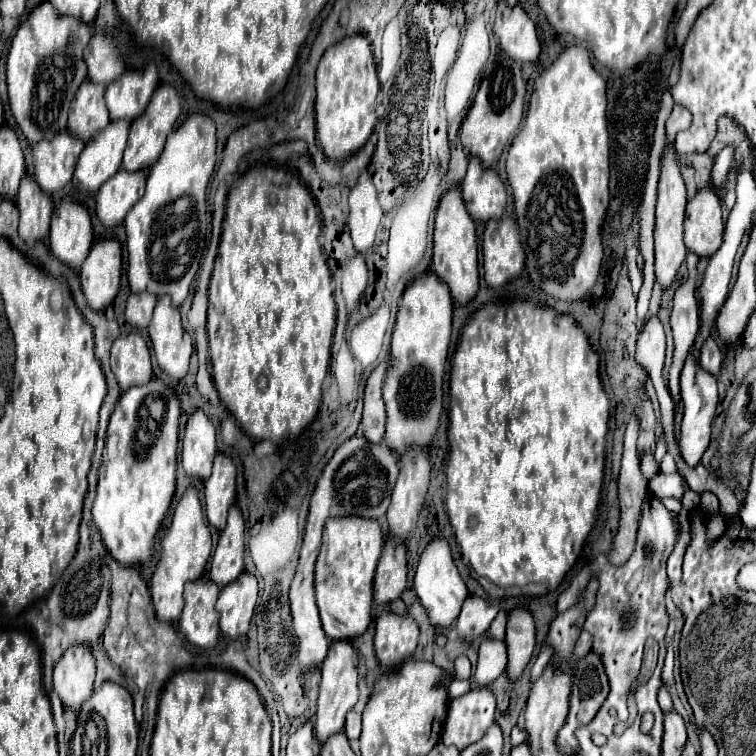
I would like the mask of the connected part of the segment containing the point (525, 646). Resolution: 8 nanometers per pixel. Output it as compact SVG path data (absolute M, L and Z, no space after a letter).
M514 608L508 614L508 626L506 626L506 646L508 646L508 676L514 680L522 674L524 666L528 664L534 646L536 646L536 634L534 634L534 620L528 610Z

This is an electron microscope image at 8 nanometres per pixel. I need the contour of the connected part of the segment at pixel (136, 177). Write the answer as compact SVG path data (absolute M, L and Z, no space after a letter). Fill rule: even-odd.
M118 170L102 190L96 194L96 214L104 226L116 226L124 220L126 212L142 198L146 188L146 172L130 174L128 170Z

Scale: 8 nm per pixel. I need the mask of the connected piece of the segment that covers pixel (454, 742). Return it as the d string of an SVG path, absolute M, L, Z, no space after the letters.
M488 688L470 690L462 698L450 702L442 744L468 748L480 740L484 732L494 724L494 708L496 700Z

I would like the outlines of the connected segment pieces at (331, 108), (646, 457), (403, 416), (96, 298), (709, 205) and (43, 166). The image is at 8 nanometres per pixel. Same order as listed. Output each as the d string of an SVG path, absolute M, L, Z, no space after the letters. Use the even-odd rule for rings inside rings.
M352 34L330 46L316 68L316 136L326 156L342 160L356 154L376 124L380 80L372 44L364 34Z
M642 452L640 454L640 472L642 472L646 482L650 482L660 472L658 470L658 462L656 462L656 458L650 452Z
M426 272L414 278L398 302L398 314L390 348L390 374L384 382L386 402L386 434L388 444L396 454L404 452L404 446L420 444L428 446L438 428L442 412L442 382L444 366L452 334L452 296L448 286L438 280L434 272Z
M116 238L94 242L80 270L80 284L92 310L104 310L112 304L122 276L122 248Z
M702 188L686 204L684 242L696 256L712 256L722 246L722 208L714 188Z
M62 130L62 134L56 134L52 140L34 144L34 180L44 192L54 194L72 180L82 148L84 142L68 130Z

